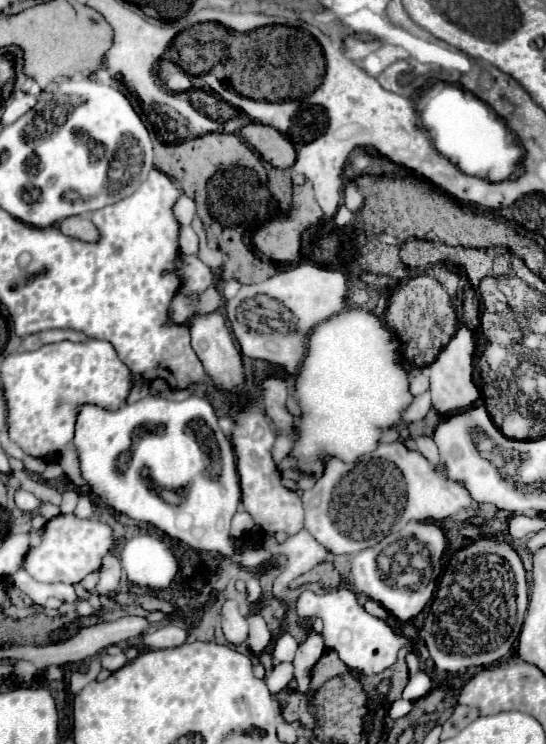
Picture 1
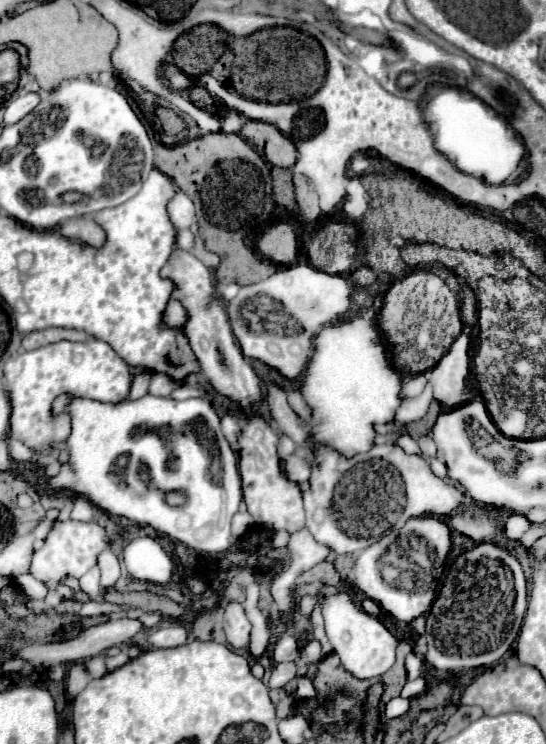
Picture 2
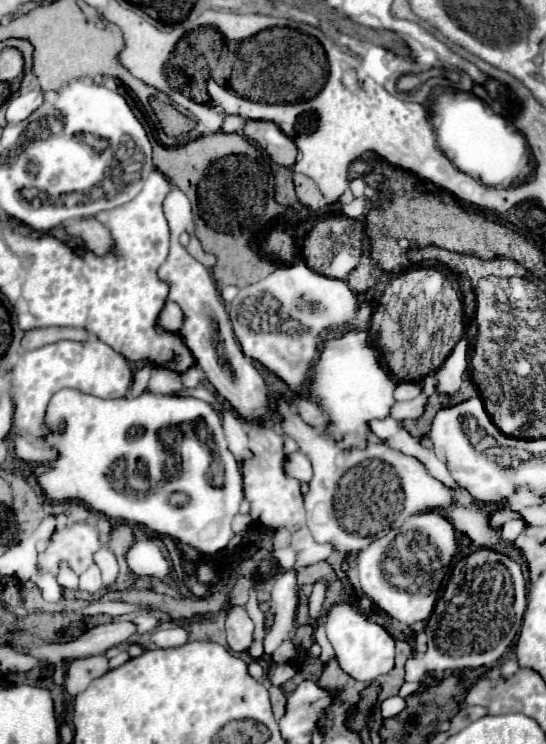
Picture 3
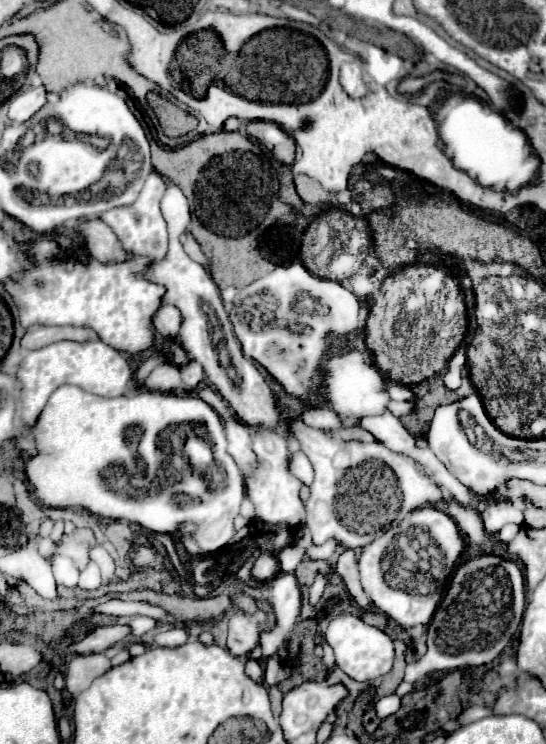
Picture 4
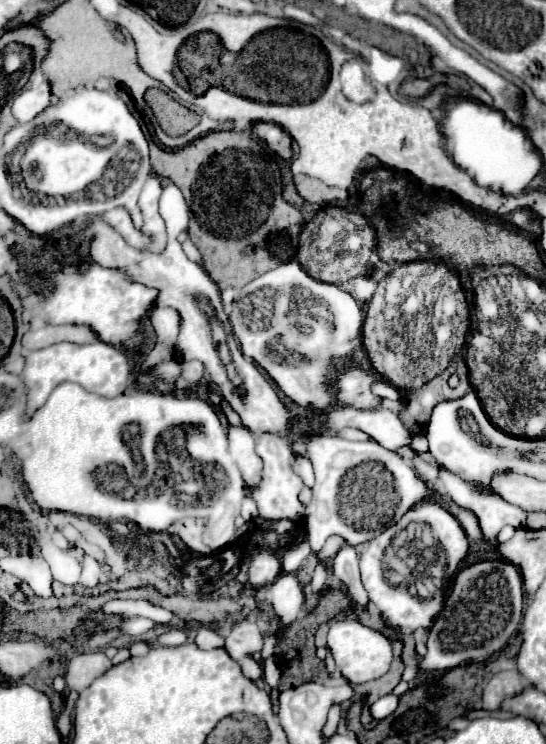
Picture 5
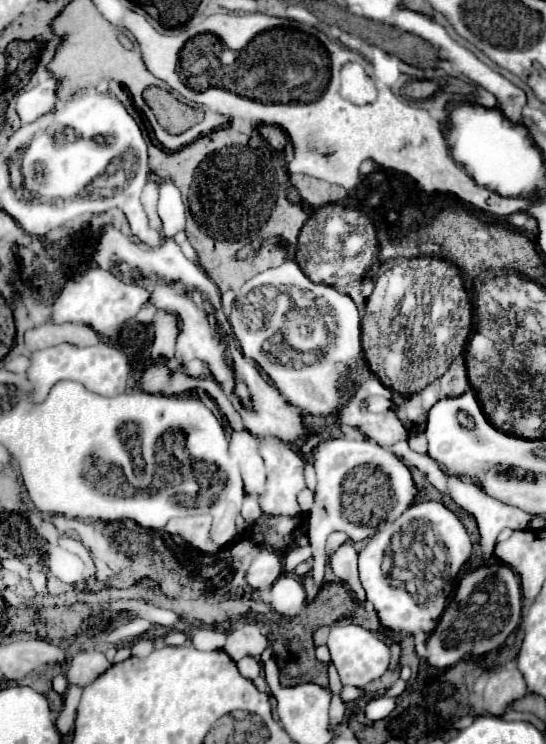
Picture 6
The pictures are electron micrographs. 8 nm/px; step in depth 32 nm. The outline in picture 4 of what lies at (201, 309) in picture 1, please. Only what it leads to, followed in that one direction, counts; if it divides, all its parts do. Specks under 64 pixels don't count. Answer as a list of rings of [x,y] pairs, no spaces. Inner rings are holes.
[[[166,304],[158,310],[158,314],[154,316],[154,328],[158,330],[158,334],[162,338],[176,338],[178,330],[182,324],[182,314],[176,306]]]

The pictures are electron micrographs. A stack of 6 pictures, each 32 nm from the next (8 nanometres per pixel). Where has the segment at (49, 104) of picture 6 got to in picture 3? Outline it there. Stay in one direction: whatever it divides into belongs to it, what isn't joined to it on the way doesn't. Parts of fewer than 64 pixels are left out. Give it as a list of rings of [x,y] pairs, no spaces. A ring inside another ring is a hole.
[[[30,90],[30,92],[16,94],[8,104],[6,122],[8,124],[18,124],[18,122],[26,120],[40,104],[42,104],[42,92],[40,90]]]

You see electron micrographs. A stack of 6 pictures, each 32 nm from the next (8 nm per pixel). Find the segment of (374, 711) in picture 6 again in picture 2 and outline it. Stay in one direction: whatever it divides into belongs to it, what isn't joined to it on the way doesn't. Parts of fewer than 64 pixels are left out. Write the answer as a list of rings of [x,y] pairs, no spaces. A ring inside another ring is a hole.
[[[394,698],[394,700],[390,700],[390,702],[386,704],[384,714],[386,714],[386,718],[398,718],[398,716],[404,716],[408,710],[410,710],[410,702],[408,702],[408,700],[404,700],[404,698]]]

